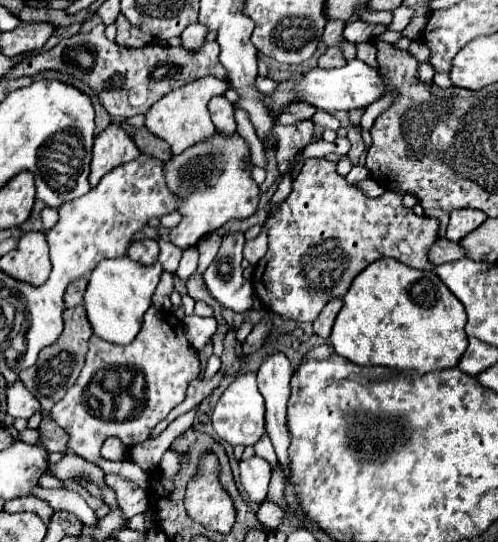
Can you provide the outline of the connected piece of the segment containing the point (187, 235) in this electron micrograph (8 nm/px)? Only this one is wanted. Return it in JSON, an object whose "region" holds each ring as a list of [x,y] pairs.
{"region":[[[216,132],[214,138],[206,138],[206,142],[172,156],[164,162],[162,170],[166,170],[170,190],[182,194],[182,206],[178,206],[182,220],[168,236],[170,242],[182,250],[194,248],[204,236],[222,228],[228,220],[244,220],[258,210],[260,190],[250,176],[250,148],[240,134]]]}

